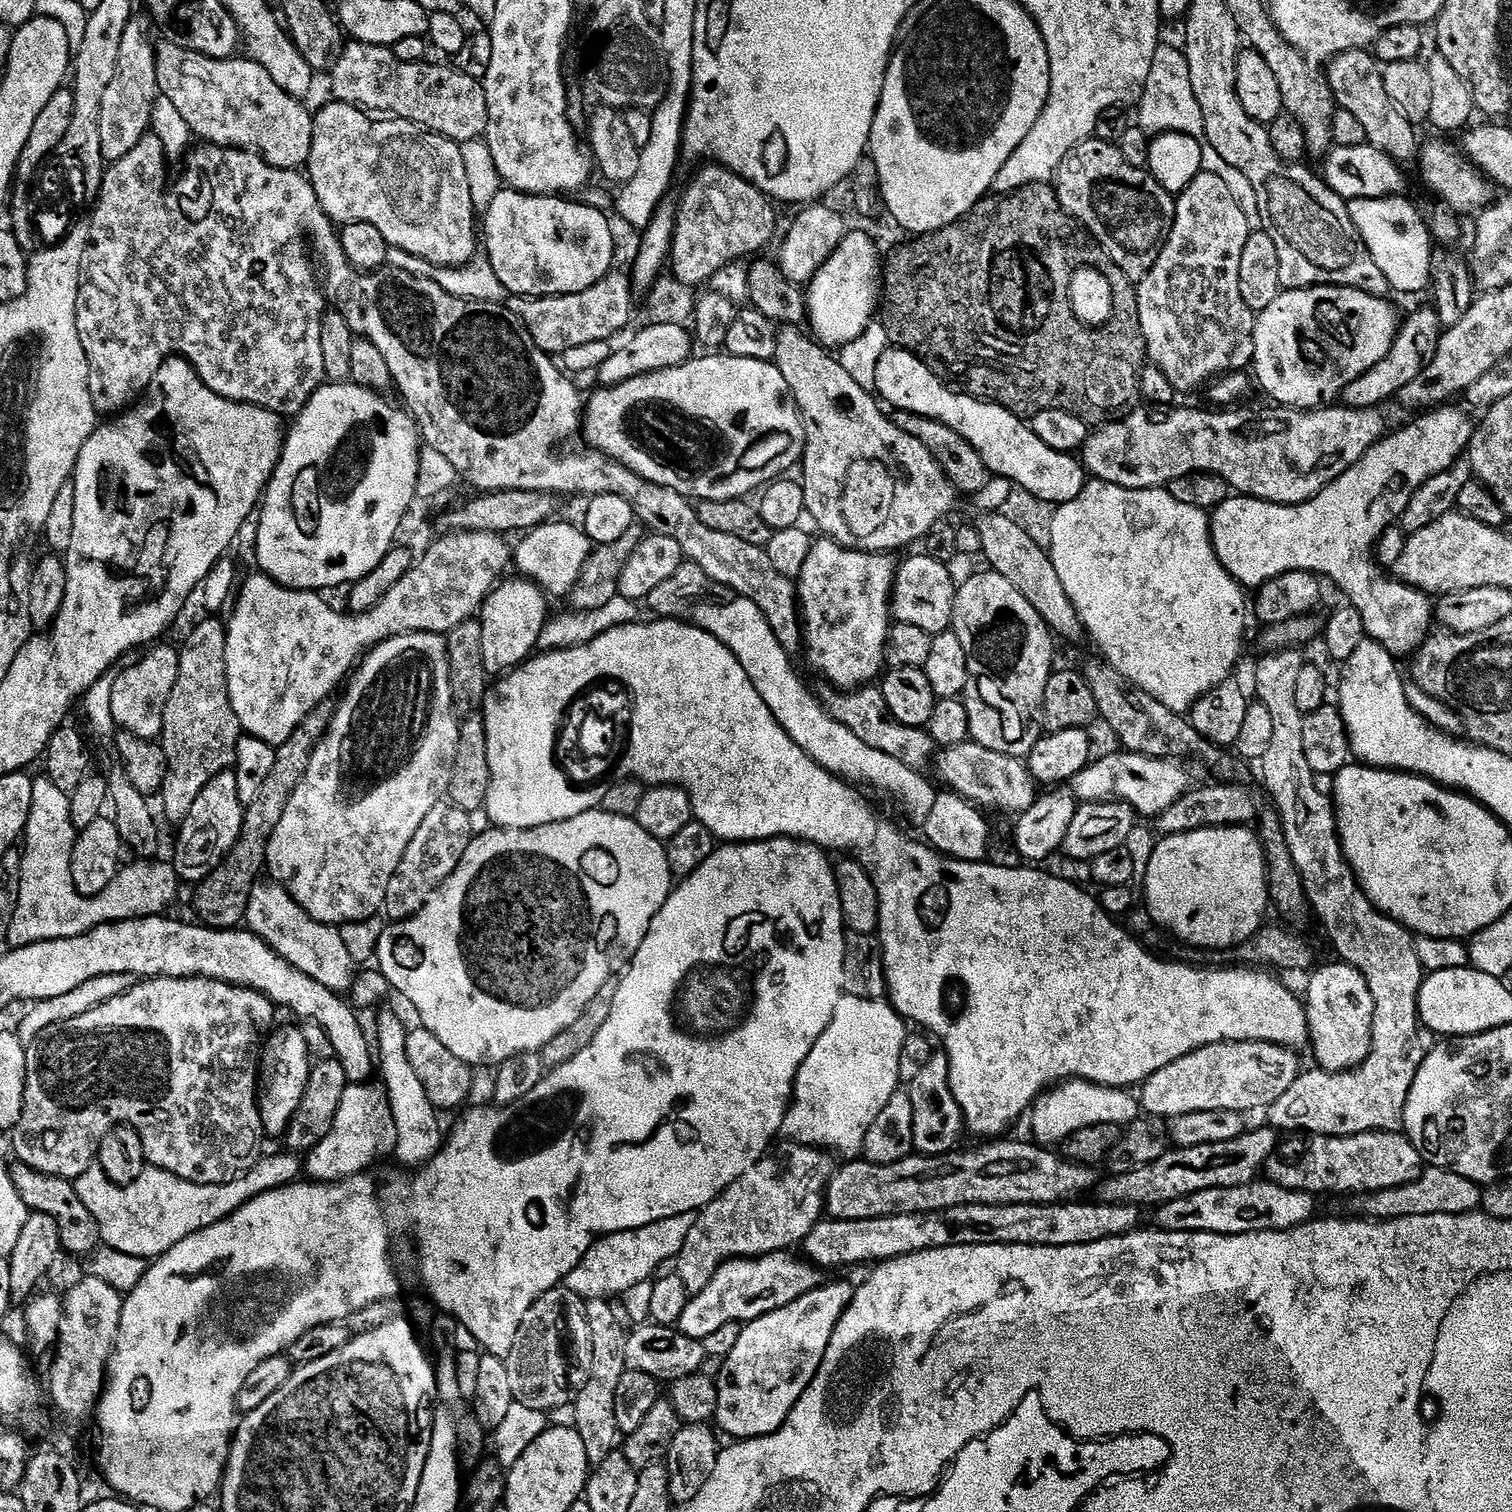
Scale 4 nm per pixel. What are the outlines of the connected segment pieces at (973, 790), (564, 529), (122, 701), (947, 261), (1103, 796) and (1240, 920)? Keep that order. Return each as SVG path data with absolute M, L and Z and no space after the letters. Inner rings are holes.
M969 742L943 749L935 757L934 768L935 764L936 772L940 775L939 783L945 789L956 792L965 800L971 800L981 809L997 808L1000 812L1019 814L1036 801L1036 780L1030 774L1027 763L1015 756L998 754L998 750L990 750L981 744Z
M557 519L555 522L540 524L519 537L520 545L514 548L514 568L525 580L530 580L544 590L549 597L571 597L572 587L582 574L582 566L590 558L594 547L583 527L567 524ZM557 522L557 524L555 524Z
M160 646L149 647L143 653L141 661L126 669L112 684L113 714L117 725L123 731L151 741L155 741L163 733L166 702L174 690L180 665L180 653L175 647L173 649L156 647Z
M1021 190L1019 192L1010 192L1007 194L987 195L972 207L972 211L966 213L962 218L942 226L936 232L925 232L917 235L913 244L904 244L901 248L896 248L892 253L887 253L886 259L882 264L882 303L878 308L878 316L884 325L883 335L895 347L904 348L908 352L914 353L918 359L924 361L938 379L945 382L952 380L964 380L963 391L967 395L976 397L977 400L987 400L994 404L1001 404L1004 408L1012 404L1012 412L1016 409L1016 400L1028 400L1024 402L1024 410L1030 410L1030 418L1038 415L1040 411L1048 408L1057 408L1060 411L1069 412L1070 415L1076 415L1085 421L1089 426L1099 426L1109 423L1137 407L1141 399L1140 394L1140 369L1145 367L1148 360L1148 343L1144 341L1142 334L1142 322L1138 314L1138 298L1136 297L1137 285L1122 274L1122 270L1113 267L1110 272L1110 279L1113 292L1113 312L1111 318L1100 327L1085 327L1076 319L1071 308L1071 302L1068 300L1068 282L1077 267L1076 261L1076 231L1075 220L1069 215L1063 215L1062 218L1056 216L1049 220L1048 224L1042 224L1038 218L1026 210L1017 212L1017 218L1010 220L1000 220L1007 212L1008 208L1020 206L1027 202L1029 193ZM993 216L1000 220L994 230L987 230L988 219Z
M1119 751L1112 752L1109 756L1102 757L1101 760L1099 758L1093 759L1070 781L1070 791L1077 801L1129 804L1141 817L1149 816L1149 818L1155 818L1161 812L1167 810L1171 804L1178 802L1178 798L1182 798L1185 792L1189 791L1188 772L1180 765L1183 763L1179 759L1169 758L1163 760L1153 756L1143 756L1141 752Z
M1248 826L1199 828L1186 834L1166 836L1152 852L1148 869L1143 869L1144 896L1159 927L1169 931L1177 940L1194 948L1223 950L1234 948L1262 926L1264 915L1270 912L1268 894L1268 853L1259 831Z

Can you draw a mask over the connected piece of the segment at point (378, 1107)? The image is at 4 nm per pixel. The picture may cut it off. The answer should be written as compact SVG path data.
M375 1083L353 1084L338 1102L338 1114L322 1142L312 1147L306 1156L306 1172L316 1182L339 1182L347 1176L359 1176L369 1171L371 1164L396 1151L398 1130L394 1130L394 1114L390 1110L388 1094Z

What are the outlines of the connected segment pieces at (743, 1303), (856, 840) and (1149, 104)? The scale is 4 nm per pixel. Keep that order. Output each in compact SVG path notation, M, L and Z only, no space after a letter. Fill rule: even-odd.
M785 1250L726 1261L714 1278L706 1282L706 1290L695 1293L689 1299L686 1310L682 1310L678 1330L690 1338L704 1341L714 1334L714 1330L726 1326L726 1322L757 1320L782 1306L790 1306L790 1302L802 1298L802 1294L810 1294L810 1290L825 1283L826 1276L821 1269L807 1259L792 1254Z
M652 618L649 624L644 622L637 622L632 624L618 625L616 628L608 629L601 636L587 641L582 645L571 648L559 648L556 652L540 652L533 655L531 658L525 660L519 667L515 667L507 673L503 678L497 679L495 683L489 687L488 692L484 695L484 702L482 705L482 715L484 718L484 725L486 726L486 754L490 754L490 778L492 779L492 790L488 794L488 802L486 811L489 821L497 828L537 828L538 826L546 826L554 822L562 822L574 818L578 814L586 814L587 812L599 809L606 798L606 790L610 790L612 781L620 778L631 778L639 780L645 786L655 786L657 784L679 784L681 788L688 791L688 796L692 800L692 811L695 819L707 826L711 832L716 835L717 841L720 842L751 842L753 840L774 840L777 838L791 838L794 840L802 840L806 844L815 844L817 848L827 850L829 853L844 852L840 854L851 854L856 861L861 864L864 869L870 874L870 878L874 882L874 886L880 895L880 926L878 929L878 939L884 948L884 973L886 974L886 982L888 983L888 991L886 993L887 999L890 1001L896 1013L904 1017L905 1021L911 1022L913 1025L919 1026L925 1033L931 1034L933 1037L941 1036L944 1039L943 1051L948 1057L948 1079L952 1081L952 1093L958 1102L958 1106L964 1115L964 1127L969 1133L980 1136L976 1138L1000 1138L1005 1135L1004 1132L1028 1107L1031 1109L1037 1103L1036 1099L1043 1094L1047 1088L1049 1090L1055 1089L1055 1084L1059 1080L1066 1080L1065 1082L1080 1081L1087 1082L1092 1086L1099 1086L1104 1090L1128 1090L1136 1084L1136 1086L1143 1085L1144 1081L1149 1080L1155 1072L1162 1070L1166 1066L1170 1066L1174 1062L1178 1062L1178 1058L1182 1058L1186 1054L1190 1054L1199 1048L1205 1048L1211 1044L1226 1044L1230 1040L1265 1040L1268 1044L1280 1044L1283 1048L1291 1048L1293 1050L1300 1050L1300 1047L1309 1043L1308 1039L1308 1010L1307 1007L1279 980L1279 975L1273 974L1271 971L1258 968L1255 966L1225 966L1223 968L1213 968L1211 966L1197 966L1195 964L1186 964L1178 960L1165 960L1154 955L1144 947L1139 939L1136 940L1123 928L1121 921L1115 916L1111 916L1103 906L1100 905L1099 899L1095 895L1092 896L1081 885L1073 882L1071 879L1065 878L1063 880L1060 876L1051 876L1050 873L1044 872L1040 876L1039 867L1036 866L1020 866L1024 868L1003 868L1000 864L988 864L989 862L973 862L970 860L953 860L951 856L946 856L942 852L937 852L935 848L929 846L927 843L921 842L919 844L916 840L911 840L902 829L896 824L891 824L882 813L876 812L876 808L859 792L859 787L853 786L851 783L845 782L841 777L835 776L832 772L826 771L818 762L814 762L814 758L810 758L810 754L806 754L806 750L802 750L794 742L794 738L790 738L790 734L786 734L786 730L782 730L782 726L778 726L778 722L774 718L774 714L770 714L770 706L766 706L766 702L762 702L762 694L758 694L758 690L754 690L754 682L750 682L750 674L746 674L746 670L742 670L742 662L738 662L738 658L732 653L729 648L722 642L718 642L718 638L714 638L714 634L710 634L706 630L697 628L691 622L683 624L680 620L664 620L668 618ZM951 980L961 980L964 983L964 988L968 991L968 1001L964 1004L964 1013L961 1014L957 1020L948 1020L948 1016L944 1013L944 987L947 986Z
M1162 42L1156 48L1154 61L1150 66L1150 75L1146 80L1143 94L1140 96L1136 106L1136 124L1150 138L1160 136L1163 132L1182 133L1184 136L1192 137L1203 146L1203 166L1202 170L1217 174L1218 178L1229 187L1230 194L1234 200L1242 207L1242 212L1246 215L1247 228L1249 231L1262 230L1262 218L1258 209L1257 195L1254 186L1240 170L1234 170L1232 166L1210 144L1205 138L1205 122L1202 118L1201 106L1194 98L1193 86L1190 83L1190 68L1183 49L1177 48Z

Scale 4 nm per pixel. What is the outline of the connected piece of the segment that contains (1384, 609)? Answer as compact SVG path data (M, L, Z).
M1452 406L1433 407L1417 415L1420 417L1410 421L1405 428L1385 435L1357 464L1350 466L1346 474L1342 474L1334 483L1327 484L1314 499L1307 500L1305 504L1274 504L1270 500L1255 500L1243 494L1229 495L1210 516L1212 545L1222 566L1226 566L1229 574L1245 590L1261 588L1266 581L1287 572L1315 572L1325 581L1333 580L1348 595L1347 603L1356 608L1358 614L1362 614L1367 639L1383 646L1393 658L1411 657L1433 631L1433 601L1429 593L1411 588L1391 575L1383 576L1380 573L1383 572L1381 565L1376 563L1374 549L1380 535L1399 521L1416 491L1430 478L1434 478L1434 474L1440 474L1467 453L1474 420L1462 409L1448 407Z

